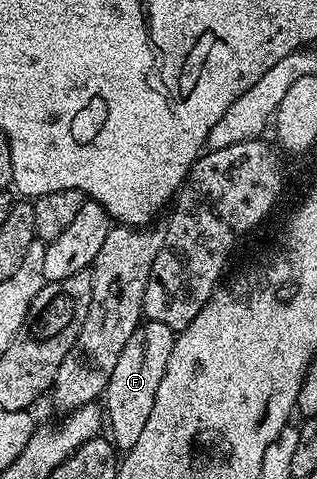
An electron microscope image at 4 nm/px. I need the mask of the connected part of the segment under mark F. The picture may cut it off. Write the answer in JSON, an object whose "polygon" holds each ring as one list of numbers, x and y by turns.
{"polygon":[[145,319,134,330,118,358,110,382,104,395,106,422,111,430,110,438,119,451,125,452,138,442,150,410,154,406,154,397,158,394,158,385,162,383,162,374,166,374,166,362,170,362,170,350,174,350,177,333,163,322]]}

